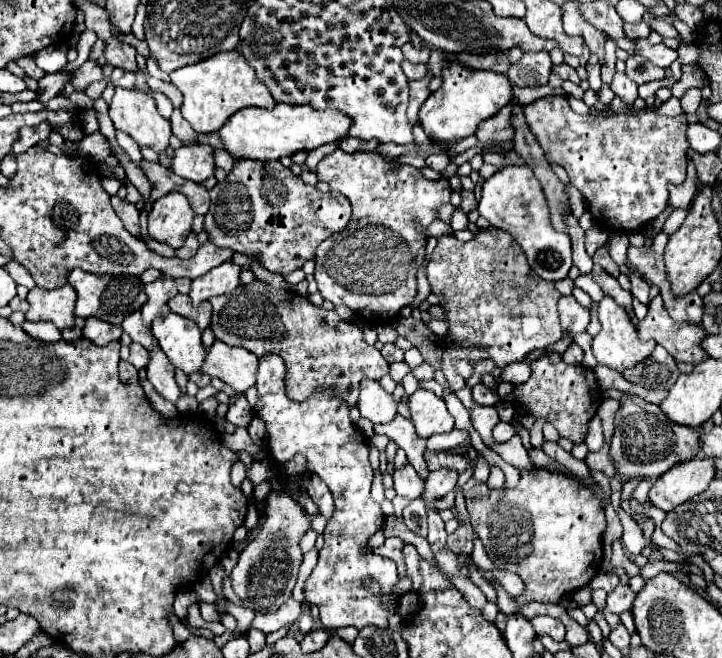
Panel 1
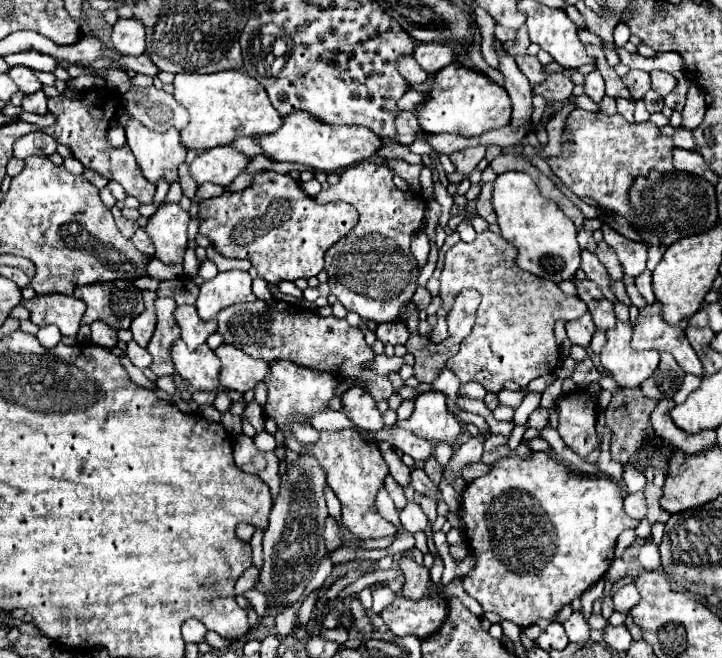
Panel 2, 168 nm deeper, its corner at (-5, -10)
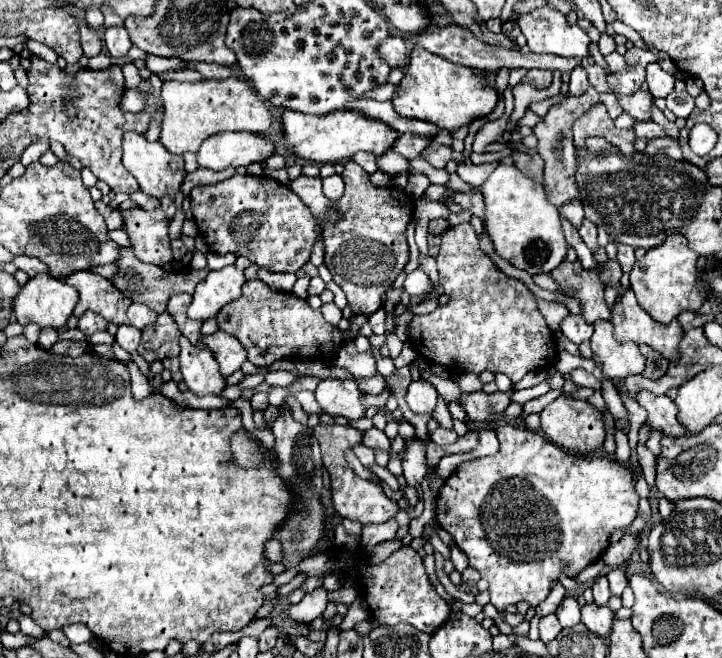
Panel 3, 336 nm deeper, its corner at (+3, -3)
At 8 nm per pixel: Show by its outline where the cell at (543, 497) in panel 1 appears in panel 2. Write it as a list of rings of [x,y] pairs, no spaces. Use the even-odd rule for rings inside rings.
[[[532,453],[528,459],[520,459],[520,457],[504,457],[500,461],[496,461],[492,465],[492,469],[484,475],[474,479],[472,483],[466,485],[466,489],[460,495],[460,509],[458,515],[464,523],[464,537],[468,541],[468,547],[476,559],[474,569],[462,577],[464,589],[470,597],[474,597],[486,611],[492,611],[496,615],[500,615],[502,619],[508,619],[520,627],[528,627],[532,623],[536,623],[538,619],[552,619],[564,605],[570,605],[576,597],[580,597],[590,585],[594,585],[598,579],[604,577],[604,573],[608,571],[610,563],[614,561],[614,545],[618,535],[624,529],[634,529],[638,527],[638,519],[632,519],[626,515],[624,511],[624,493],[620,489],[620,485],[616,481],[612,481],[610,477],[592,477],[592,475],[582,475],[582,473],[574,473],[572,469],[568,469],[566,465],[558,463],[556,459],[552,459],[548,453]]]

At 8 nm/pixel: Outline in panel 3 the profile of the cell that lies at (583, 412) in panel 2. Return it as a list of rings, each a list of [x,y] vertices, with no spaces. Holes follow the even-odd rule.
[[[558,396],[552,404],[548,404],[542,410],[542,430],[544,434],[558,444],[560,448],[572,452],[572,454],[590,454],[596,448],[602,446],[606,438],[606,426],[604,426],[604,416],[598,412],[590,402],[578,402],[566,396]]]

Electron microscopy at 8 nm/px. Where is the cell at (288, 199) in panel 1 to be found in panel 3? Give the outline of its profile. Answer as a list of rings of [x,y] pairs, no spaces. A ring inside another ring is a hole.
[[[236,174],[214,186],[196,186],[190,196],[194,222],[212,252],[246,256],[252,264],[268,272],[298,272],[310,260],[310,252],[324,224],[342,220],[340,210],[328,208],[324,222],[320,222],[300,196],[266,176]]]

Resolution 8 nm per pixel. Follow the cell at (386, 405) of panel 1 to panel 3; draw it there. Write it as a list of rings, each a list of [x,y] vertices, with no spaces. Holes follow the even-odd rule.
[[[326,378],[316,388],[316,402],[324,412],[332,416],[344,416],[348,420],[360,420],[366,414],[366,406],[360,402],[362,392],[354,380]]]

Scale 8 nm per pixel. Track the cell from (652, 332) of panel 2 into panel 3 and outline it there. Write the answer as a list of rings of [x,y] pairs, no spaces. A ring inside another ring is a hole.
[[[628,290],[612,310],[612,320],[616,340],[648,344],[668,360],[680,358],[680,340],[684,336],[678,320],[670,324],[656,322],[638,302],[632,290]]]

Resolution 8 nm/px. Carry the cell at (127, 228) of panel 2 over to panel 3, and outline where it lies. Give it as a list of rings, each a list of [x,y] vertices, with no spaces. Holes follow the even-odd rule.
[[[96,202],[96,210],[104,216],[108,230],[118,230],[118,228],[122,228],[124,222],[122,222],[122,212],[120,212],[118,208],[110,208],[110,206],[104,204],[104,202]]]

